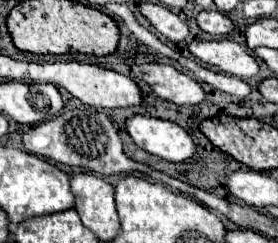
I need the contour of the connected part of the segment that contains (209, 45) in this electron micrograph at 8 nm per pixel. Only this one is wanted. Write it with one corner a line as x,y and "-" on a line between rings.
193,40
189,50
203,62
219,66
223,72
239,78
259,74
259,62
241,44
233,40

